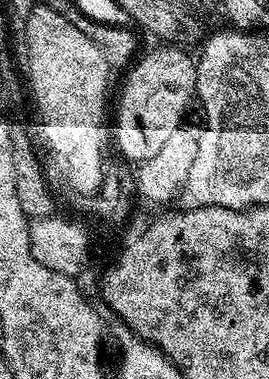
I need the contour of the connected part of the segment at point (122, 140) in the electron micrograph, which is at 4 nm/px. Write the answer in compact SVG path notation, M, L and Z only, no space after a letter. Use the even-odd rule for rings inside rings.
M156 48L139 57L127 69L120 105L116 108L116 148L128 160L139 162L154 158L154 153L170 139L170 134L185 123L190 105L196 96L196 60L180 48Z

